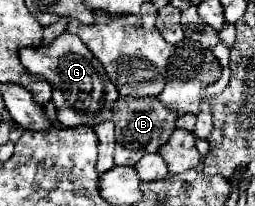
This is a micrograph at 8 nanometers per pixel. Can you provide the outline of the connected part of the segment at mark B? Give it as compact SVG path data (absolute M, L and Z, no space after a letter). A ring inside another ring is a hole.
M119 97L117 105L113 109L113 121L115 121L115 165L135 165L143 155L157 153L161 145L167 143L171 131L175 129L177 113L163 107L157 97L143 97L143 99L127 99Z

